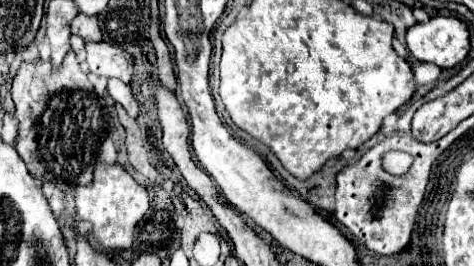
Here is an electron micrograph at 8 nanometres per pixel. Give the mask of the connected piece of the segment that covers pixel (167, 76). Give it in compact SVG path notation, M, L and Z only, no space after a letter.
M153 21L151 23L151 43L155 45L155 51L157 51L157 69L159 69L159 81L163 83L163 87L167 87L169 91L175 91L177 87L177 79L173 75L173 63L171 63L171 57L169 57L169 49L161 37L161 31L159 31L159 21Z

